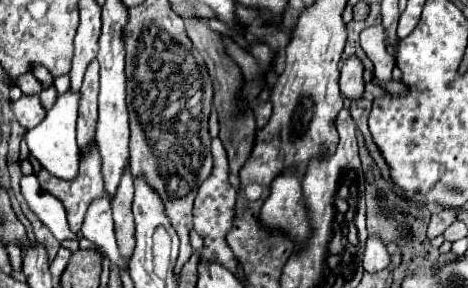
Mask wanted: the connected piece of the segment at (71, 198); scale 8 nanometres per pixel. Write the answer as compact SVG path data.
M92 141L88 145L88 149L90 151L82 153L80 173L70 181L54 177L44 167L38 173L40 185L64 203L68 223L70 223L70 229L74 233L80 231L80 225L82 225L82 219L84 219L88 205L94 199L100 199L100 197L106 195L104 177L102 177L102 157L98 153L96 141Z

